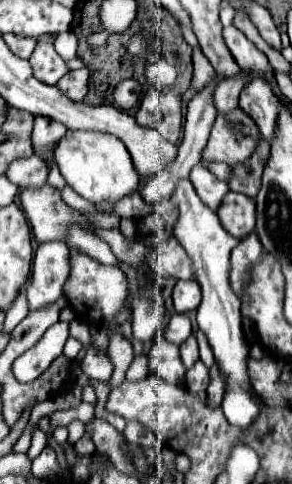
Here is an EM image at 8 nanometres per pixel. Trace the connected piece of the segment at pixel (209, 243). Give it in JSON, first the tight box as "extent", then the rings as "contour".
{"extent":[173,180,259,428],"contour":[[[179,180],[175,186],[173,202],[177,206],[177,222],[173,224],[173,236],[175,240],[183,246],[187,252],[191,264],[193,264],[193,274],[195,282],[201,286],[201,304],[197,308],[197,324],[209,338],[209,344],[215,352],[215,360],[221,366],[221,370],[227,374],[227,384],[225,384],[225,398],[223,398],[223,412],[227,420],[233,426],[247,428],[259,414],[259,406],[249,394],[251,382],[247,378],[247,358],[249,358],[249,348],[243,338],[241,330],[241,300],[233,292],[231,282],[229,282],[229,270],[231,270],[231,250],[237,246],[237,238],[231,236],[219,222],[217,214],[201,202],[197,196],[195,188],[191,186],[189,180]]]}

